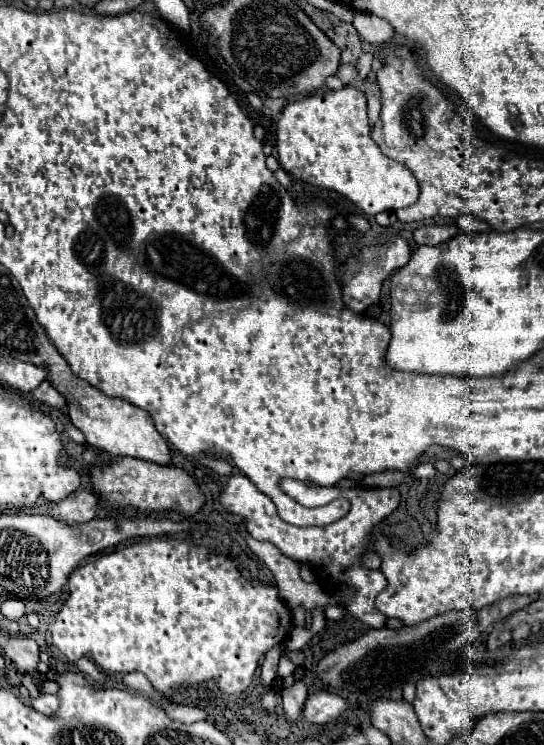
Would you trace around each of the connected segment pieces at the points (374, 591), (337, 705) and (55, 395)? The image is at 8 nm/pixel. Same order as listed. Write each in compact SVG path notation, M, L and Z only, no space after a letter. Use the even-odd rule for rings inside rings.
M234 473L228 477L220 493L220 503L234 515L240 515L246 521L248 533L254 539L274 543L286 557L298 563L312 563L316 583L324 587L328 593L340 593L342 587L356 589L356 595L344 601L344 607L352 615L366 619L370 627L384 627L384 615L376 609L376 597L380 591L386 589L386 577L380 569L366 569L360 565L360 557L368 550L372 543L372 531L378 523L382 523L388 515L392 515L400 505L400 491L398 489L368 489L368 487L308 487L308 505L326 505L338 497L346 497L350 501L350 511L346 517L338 519L336 523L324 527L294 527L282 521L276 513L276 505L268 495L256 489L256 485L244 475Z
M318 691L314 695L308 695L308 701L304 703L304 719L318 725L336 721L344 711L346 711L344 699L328 691Z
M42 381L34 391L32 391L32 397L48 407L56 407L56 409L62 409L66 407L66 401L64 397L50 385L50 381Z

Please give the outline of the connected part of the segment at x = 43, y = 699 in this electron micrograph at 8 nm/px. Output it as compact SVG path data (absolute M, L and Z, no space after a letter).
M40 693L38 697L30 697L30 705L42 713L42 715L52 715L56 709L58 709L58 697L56 695L44 695Z

